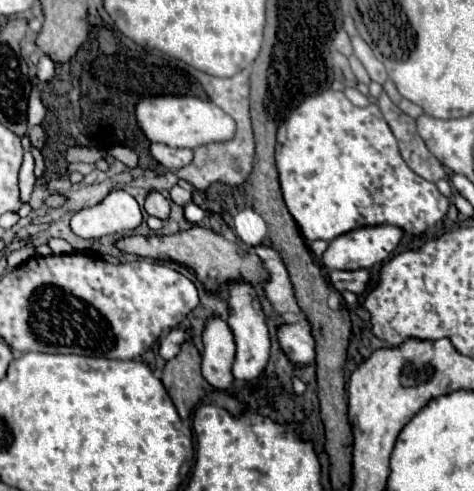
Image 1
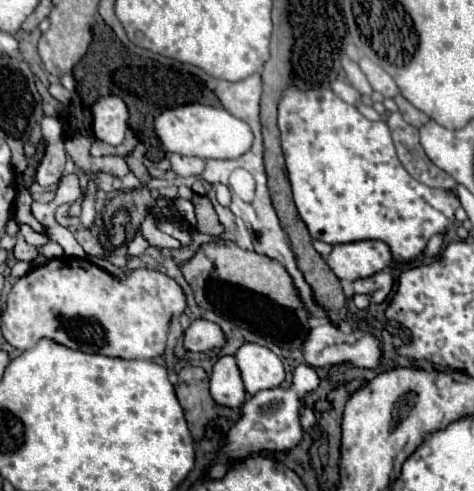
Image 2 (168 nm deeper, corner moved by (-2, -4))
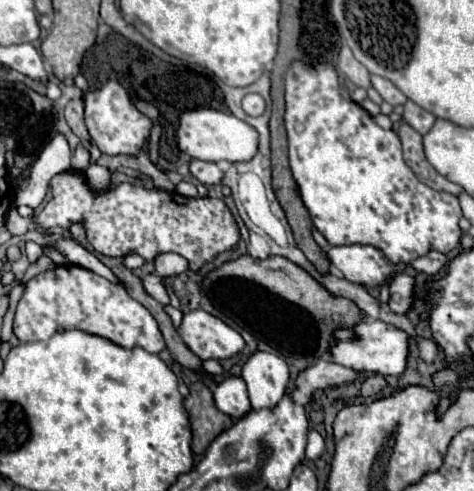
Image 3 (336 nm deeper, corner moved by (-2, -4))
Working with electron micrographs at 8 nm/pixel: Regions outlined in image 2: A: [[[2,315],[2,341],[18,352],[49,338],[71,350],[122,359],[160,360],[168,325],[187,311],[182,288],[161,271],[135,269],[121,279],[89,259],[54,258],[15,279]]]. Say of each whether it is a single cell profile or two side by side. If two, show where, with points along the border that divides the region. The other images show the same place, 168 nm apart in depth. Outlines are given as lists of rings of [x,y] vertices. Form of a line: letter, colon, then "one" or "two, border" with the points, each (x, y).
A: one

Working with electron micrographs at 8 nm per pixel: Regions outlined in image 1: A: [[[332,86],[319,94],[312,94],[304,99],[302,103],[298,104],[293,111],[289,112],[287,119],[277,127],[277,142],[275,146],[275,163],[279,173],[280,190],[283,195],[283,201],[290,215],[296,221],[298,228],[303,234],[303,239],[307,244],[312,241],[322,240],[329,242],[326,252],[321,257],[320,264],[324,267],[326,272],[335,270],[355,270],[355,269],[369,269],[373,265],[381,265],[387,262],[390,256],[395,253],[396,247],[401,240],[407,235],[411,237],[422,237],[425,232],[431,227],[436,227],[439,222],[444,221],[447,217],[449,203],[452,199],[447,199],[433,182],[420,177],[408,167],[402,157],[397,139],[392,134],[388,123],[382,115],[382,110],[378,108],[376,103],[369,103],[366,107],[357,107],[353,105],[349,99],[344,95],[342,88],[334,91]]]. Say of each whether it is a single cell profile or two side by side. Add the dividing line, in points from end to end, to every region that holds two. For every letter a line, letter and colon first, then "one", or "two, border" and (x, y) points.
A: two, border (405, 235), (395, 224), (383, 222), (380, 224), (357, 226), (328, 241)

